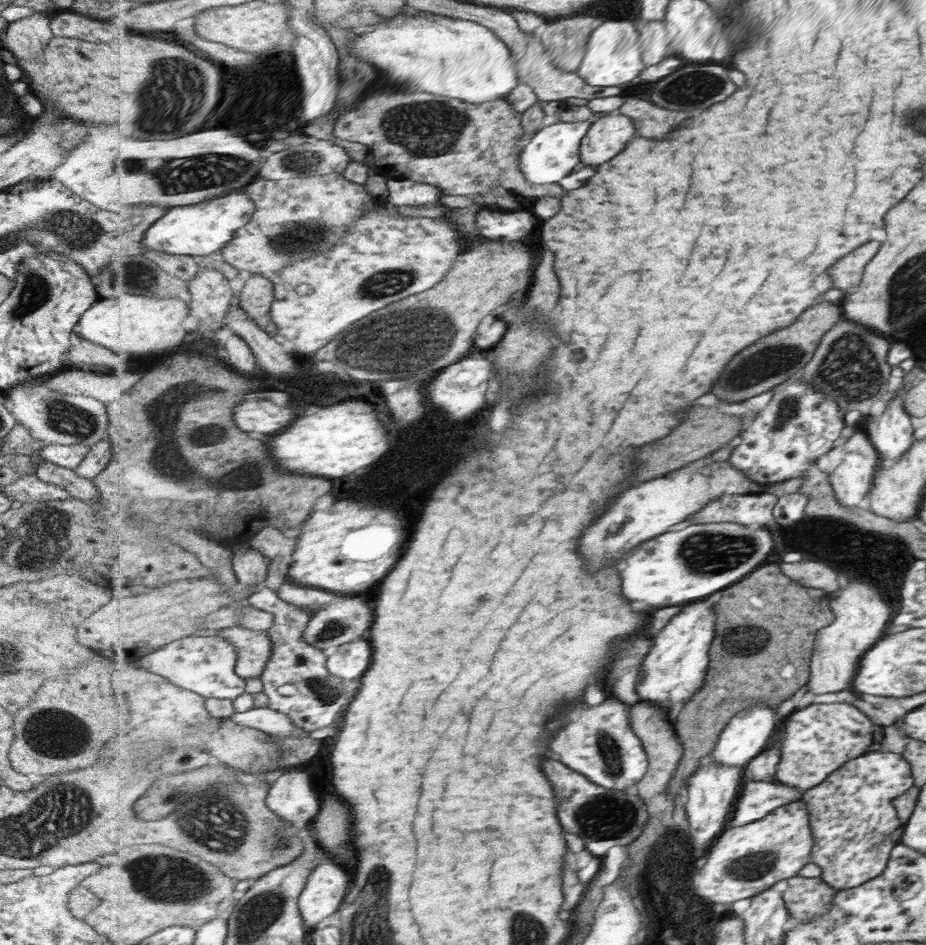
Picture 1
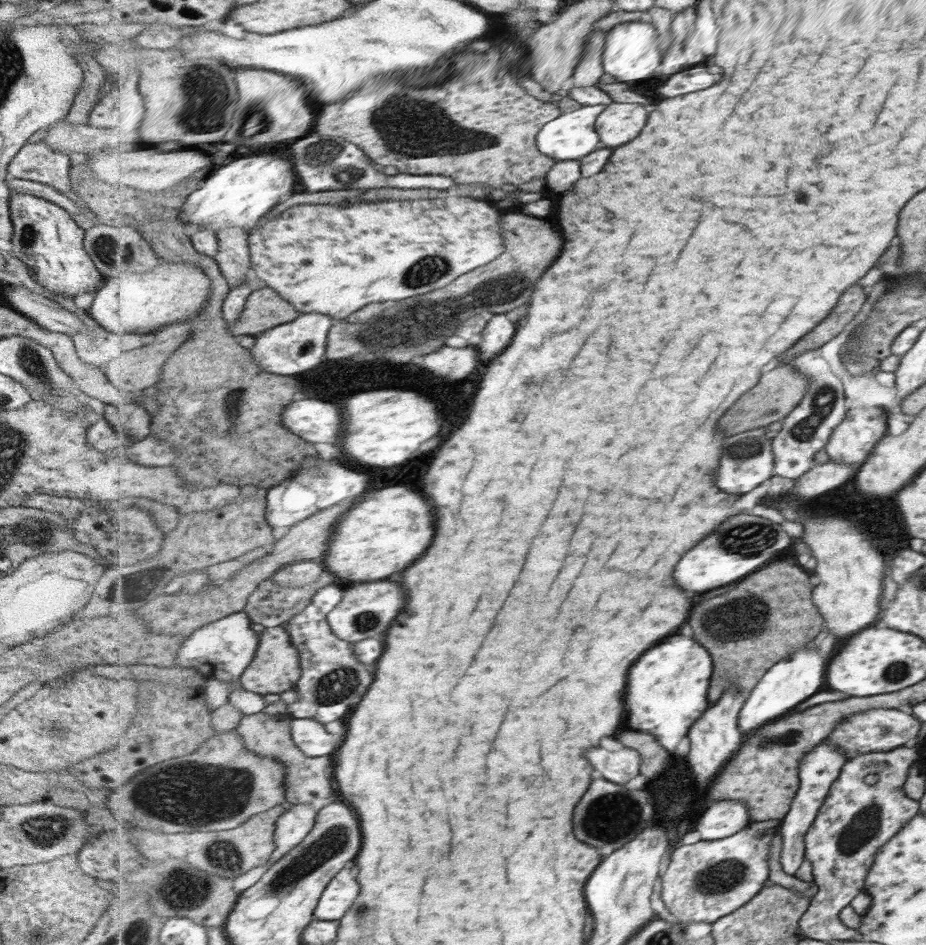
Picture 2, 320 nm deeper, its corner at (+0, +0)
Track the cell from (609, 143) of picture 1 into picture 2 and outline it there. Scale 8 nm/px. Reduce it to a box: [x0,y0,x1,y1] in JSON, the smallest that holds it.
[598,103,649,148]

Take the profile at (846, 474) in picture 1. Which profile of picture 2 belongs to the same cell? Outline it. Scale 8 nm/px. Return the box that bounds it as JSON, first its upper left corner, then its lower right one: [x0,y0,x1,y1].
[825,406,886,466]

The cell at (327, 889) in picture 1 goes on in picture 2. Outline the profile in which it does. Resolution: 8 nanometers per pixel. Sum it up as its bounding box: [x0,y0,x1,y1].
[315,866,361,920]

